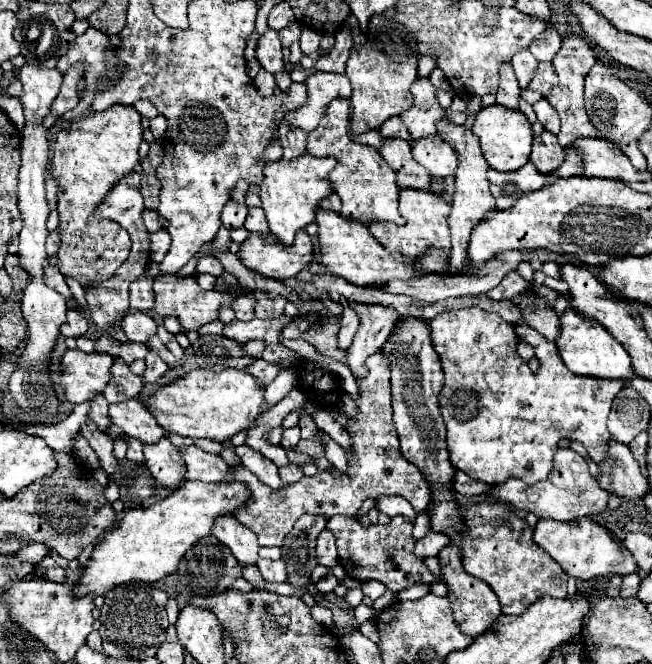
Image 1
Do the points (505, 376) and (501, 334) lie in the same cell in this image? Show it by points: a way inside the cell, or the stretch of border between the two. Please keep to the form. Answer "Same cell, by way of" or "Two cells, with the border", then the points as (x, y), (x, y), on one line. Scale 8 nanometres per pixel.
Same cell, by way of (510, 352)

